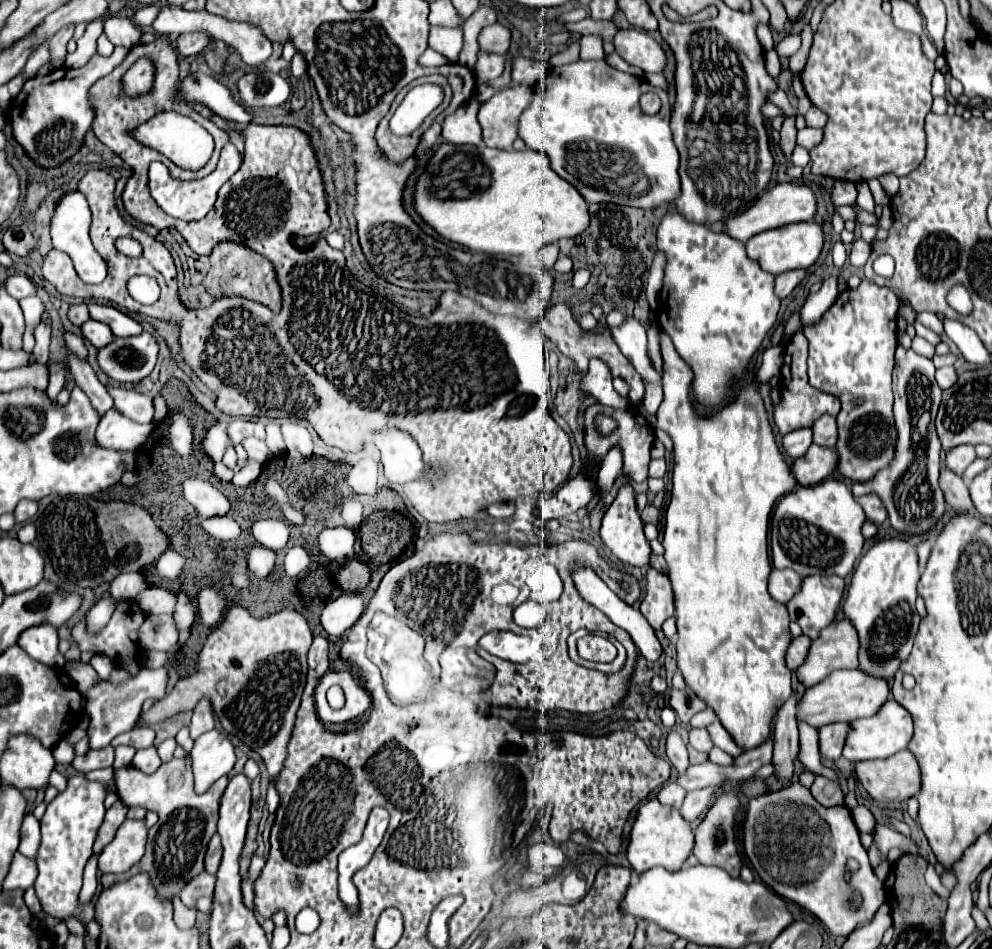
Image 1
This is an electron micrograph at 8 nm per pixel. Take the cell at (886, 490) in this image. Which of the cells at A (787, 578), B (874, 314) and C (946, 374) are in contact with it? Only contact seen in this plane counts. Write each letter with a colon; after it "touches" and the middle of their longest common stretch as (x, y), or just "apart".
A: apart
B: touches (894, 454)
C: touches (936, 380)

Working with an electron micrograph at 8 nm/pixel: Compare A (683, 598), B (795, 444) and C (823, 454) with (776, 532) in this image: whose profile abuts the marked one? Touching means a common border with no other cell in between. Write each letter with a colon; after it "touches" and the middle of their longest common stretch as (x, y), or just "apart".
A: touches (787, 493)
B: apart
C: touches (815, 483)

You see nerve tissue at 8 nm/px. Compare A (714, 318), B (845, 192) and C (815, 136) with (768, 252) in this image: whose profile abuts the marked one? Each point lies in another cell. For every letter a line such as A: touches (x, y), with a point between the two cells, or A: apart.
A: touches (758, 262)
B: apart
C: apart

